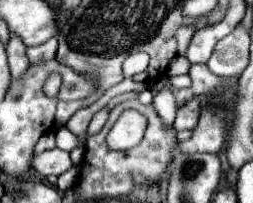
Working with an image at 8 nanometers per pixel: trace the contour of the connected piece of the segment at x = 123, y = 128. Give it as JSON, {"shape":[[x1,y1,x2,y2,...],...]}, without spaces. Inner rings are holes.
{"shape":[[125,110,107,134,107,146,112,150,121,150,127,146,133,148,141,142,145,124,147,120,143,114,139,114,137,110]]}

